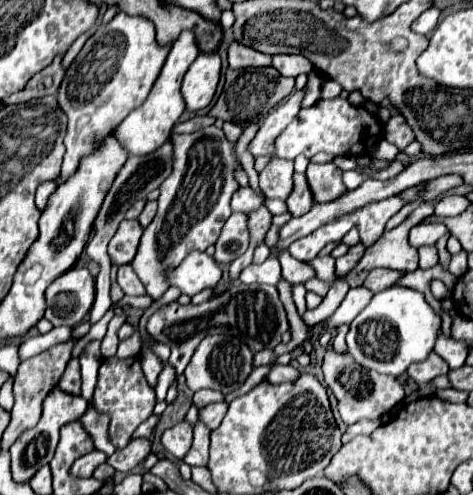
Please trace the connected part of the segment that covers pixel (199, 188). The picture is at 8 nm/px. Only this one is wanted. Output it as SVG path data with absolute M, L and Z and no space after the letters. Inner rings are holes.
M212 125L190 135L172 135L172 143L172 177L160 185L158 213L144 229L140 249L132 261L132 267L152 301L158 301L170 287L170 269L176 269L188 253L206 251L216 243L226 219L230 217L230 197L238 189L238 183L234 181L234 167L238 165L234 145L224 137L222 129Z

